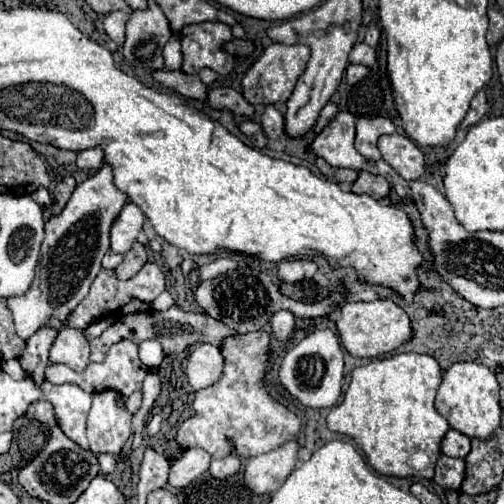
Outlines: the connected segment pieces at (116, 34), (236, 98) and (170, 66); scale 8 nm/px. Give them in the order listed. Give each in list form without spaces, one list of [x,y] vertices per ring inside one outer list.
[[[111,12],[105,16],[103,20],[103,28],[107,32],[107,36],[115,42],[115,44],[123,44],[125,42],[125,24],[129,20],[129,14],[125,12]]]
[[[211,88],[207,104],[215,110],[229,110],[239,116],[253,116],[255,112],[255,108],[243,98],[243,94],[233,88]]]
[[[173,34],[171,40],[163,48],[163,58],[165,58],[165,68],[167,70],[179,70],[183,64],[183,54],[181,54],[181,44],[179,36]]]

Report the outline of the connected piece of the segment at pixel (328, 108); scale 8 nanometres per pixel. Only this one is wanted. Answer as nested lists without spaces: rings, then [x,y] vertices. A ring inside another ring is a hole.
[[[327,102],[325,104],[325,108],[321,110],[321,116],[319,116],[319,120],[317,120],[317,124],[315,124],[315,134],[317,132],[321,132],[321,128],[325,128],[325,124],[329,124],[329,120],[333,120],[337,116],[337,106],[333,104],[333,102]]]

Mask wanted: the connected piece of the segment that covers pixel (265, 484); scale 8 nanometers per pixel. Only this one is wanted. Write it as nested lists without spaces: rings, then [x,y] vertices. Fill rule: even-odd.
[[[285,442],[279,448],[255,456],[245,466],[245,482],[257,494],[273,494],[299,462],[299,444]]]

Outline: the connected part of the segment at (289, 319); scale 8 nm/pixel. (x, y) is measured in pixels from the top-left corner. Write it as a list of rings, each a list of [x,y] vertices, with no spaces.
[[[281,310],[271,318],[271,332],[279,342],[285,342],[291,336],[293,326],[295,326],[295,316],[287,310]]]

